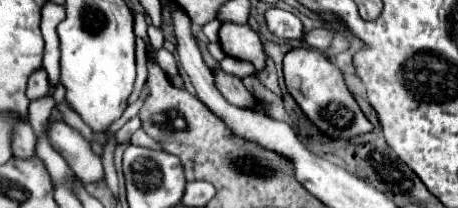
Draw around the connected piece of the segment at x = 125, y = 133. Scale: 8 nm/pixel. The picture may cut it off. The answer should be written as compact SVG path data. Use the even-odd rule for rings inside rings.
M135 116L135 118L131 118L119 132L117 132L117 140L119 142L125 142L125 140L129 140L131 138L131 134L137 130L141 126L141 120L139 120L139 116Z

